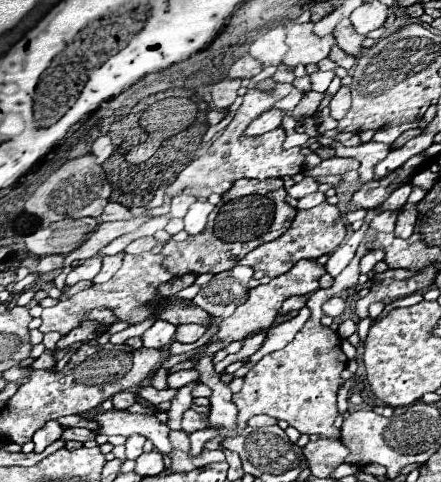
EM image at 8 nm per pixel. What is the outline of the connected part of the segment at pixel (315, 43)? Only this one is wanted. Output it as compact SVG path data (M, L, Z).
M297 23L289 27L287 31L287 45L289 51L283 59L287 67L297 67L297 65L309 65L309 63L319 63L325 59L335 45L333 35L327 37L317 37L313 33L313 23Z

